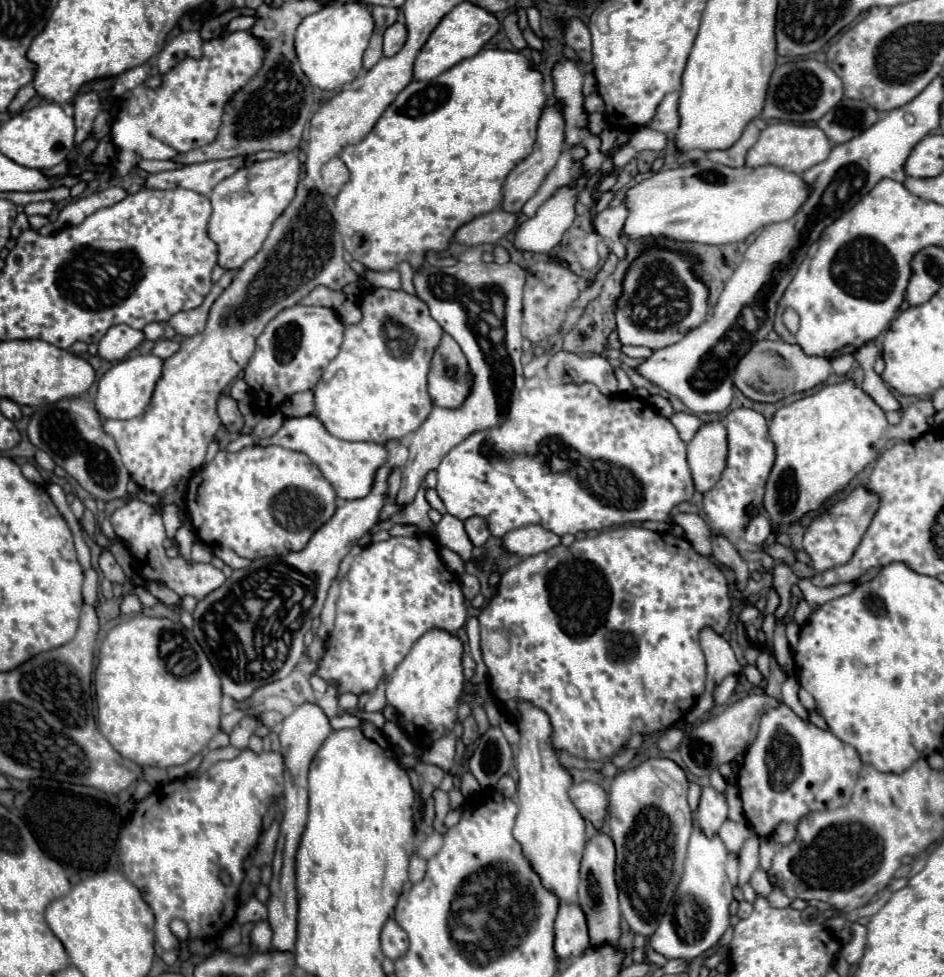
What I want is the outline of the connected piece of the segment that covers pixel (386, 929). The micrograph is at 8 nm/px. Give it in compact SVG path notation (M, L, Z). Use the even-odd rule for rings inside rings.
M389 918L381 930L381 950L387 958L395 960L399 956L403 956L407 952L407 946L409 946L409 940L403 932L403 928L393 920Z

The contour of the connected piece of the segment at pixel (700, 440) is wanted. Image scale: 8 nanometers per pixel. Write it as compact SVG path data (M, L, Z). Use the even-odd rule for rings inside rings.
M721 422L703 424L695 438L687 444L687 462L695 482L695 490L707 492L725 470L727 440Z

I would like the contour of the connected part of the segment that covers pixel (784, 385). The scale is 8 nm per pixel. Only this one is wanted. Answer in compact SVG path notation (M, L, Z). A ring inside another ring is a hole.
M761 340L739 360L733 384L755 402L779 402L785 396L795 392L811 390L817 384L823 384L831 374L831 362L823 356L807 356L799 344L787 344L783 340L771 342Z

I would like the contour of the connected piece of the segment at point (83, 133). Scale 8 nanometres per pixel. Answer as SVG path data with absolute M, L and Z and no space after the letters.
M83 92L73 98L73 118L77 126L75 144L81 144L89 134L95 116L101 112L101 98L97 92Z

